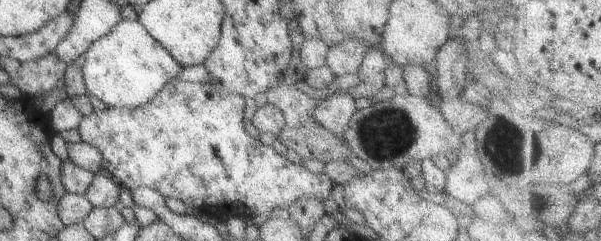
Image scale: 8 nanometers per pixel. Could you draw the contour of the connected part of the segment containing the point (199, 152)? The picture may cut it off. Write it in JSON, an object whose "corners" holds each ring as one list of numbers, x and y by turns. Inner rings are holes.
{"corners":[[175,78,167,81,150,101,138,107,105,107,103,110,93,109,89,114,81,117,75,129,77,129,81,141,94,146,100,152,102,171,116,179,117,183,124,190,130,191,137,187,147,187,158,192,162,198,177,198,177,200,181,200,187,206,192,207,195,212,201,211,219,220,226,220,231,216,241,217,246,220,255,216,255,214,266,214,269,217,269,213,273,208,286,209,291,203,294,203,301,197,311,197,323,202,327,196,330,196,330,187,333,183,327,178,327,175,323,173,314,174,302,165,291,163,286,157,277,154,273,150,273,147,263,145,259,139,255,139,245,132,242,121,243,109,246,107,245,104,244,97,237,93,224,93,223,91,211,89,211,86,207,86,205,83,180,81]]}

